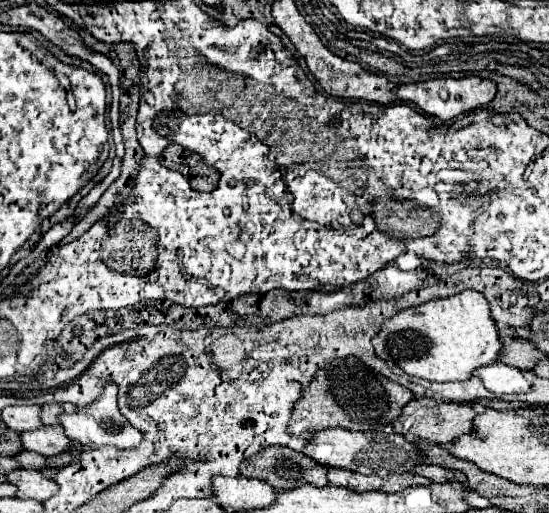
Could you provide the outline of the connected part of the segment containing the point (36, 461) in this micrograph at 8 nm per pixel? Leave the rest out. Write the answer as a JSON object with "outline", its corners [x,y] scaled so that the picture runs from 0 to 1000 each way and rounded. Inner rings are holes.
{"outline":[[[36,881],[29,889],[29,897],[36,901],[40,912],[58,912],[58,916],[80,916],[84,912],[84,893],[77,885],[62,885],[62,881]]]}

